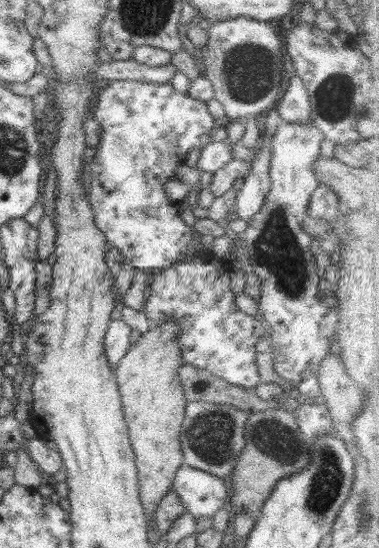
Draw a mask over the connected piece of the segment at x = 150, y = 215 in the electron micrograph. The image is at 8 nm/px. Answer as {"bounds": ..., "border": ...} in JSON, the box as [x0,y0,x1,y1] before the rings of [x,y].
{"bounds":[89,80,215,272],"border":[[[115,80],[103,84],[97,105],[93,103],[90,113],[102,131],[90,165],[92,187],[89,199],[97,228],[101,229],[110,246],[122,252],[125,267],[129,269],[150,272],[152,269],[161,270],[179,264],[177,258],[192,242],[193,231],[179,217],[180,203],[170,203],[167,199],[163,184],[176,179],[176,168],[185,164],[186,156],[193,148],[202,149],[210,142],[209,134],[215,120],[205,101],[199,101],[188,93],[175,92],[170,83]]]}

